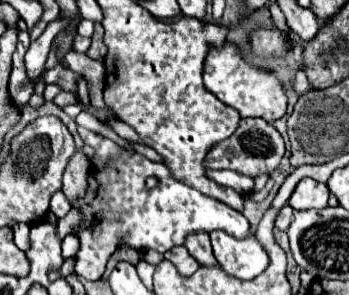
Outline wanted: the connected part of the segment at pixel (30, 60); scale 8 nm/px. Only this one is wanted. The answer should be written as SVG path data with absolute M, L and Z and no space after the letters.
M54 20L46 26L46 30L40 34L40 38L32 40L32 44L26 52L26 70L28 70L30 78L36 78L44 70L44 64L46 64L48 54L50 54L50 44L62 26L64 24L60 20Z

